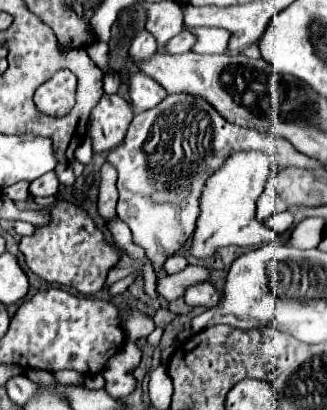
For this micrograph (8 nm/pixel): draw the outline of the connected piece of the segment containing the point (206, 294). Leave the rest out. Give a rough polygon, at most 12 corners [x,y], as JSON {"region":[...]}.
{"region":[[213,284],[187,288],[189,306],[215,308],[223,294]]}

